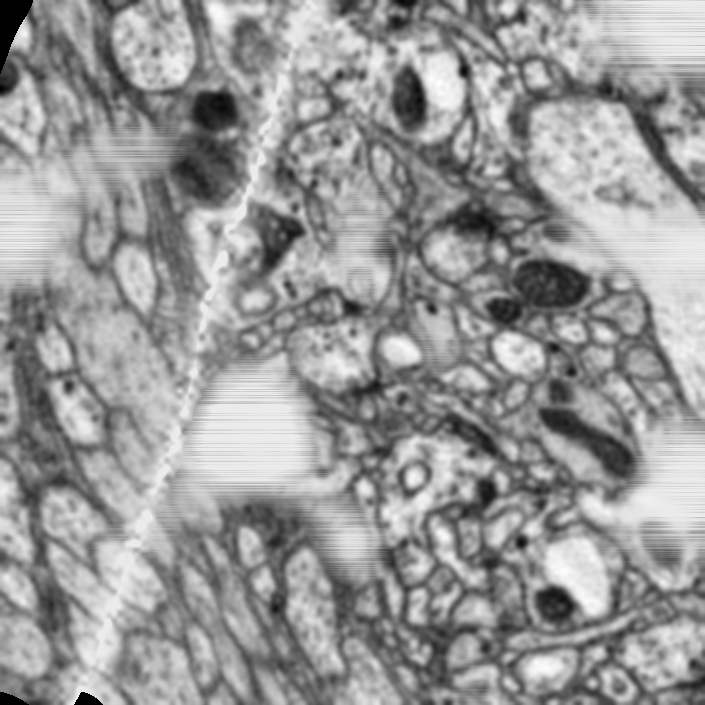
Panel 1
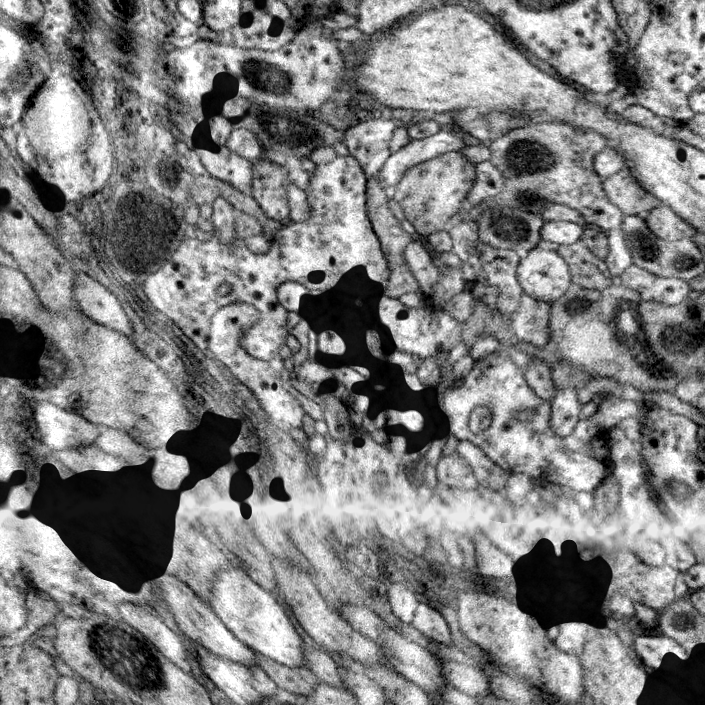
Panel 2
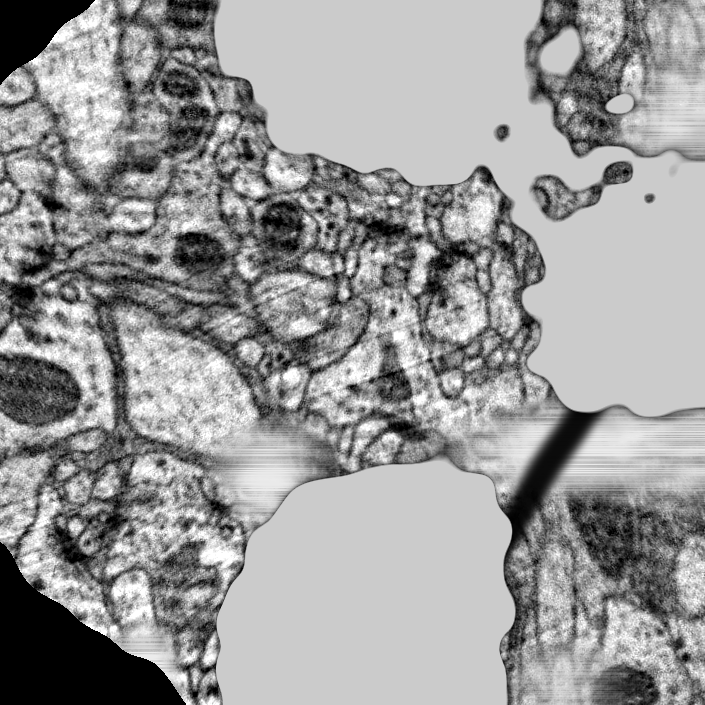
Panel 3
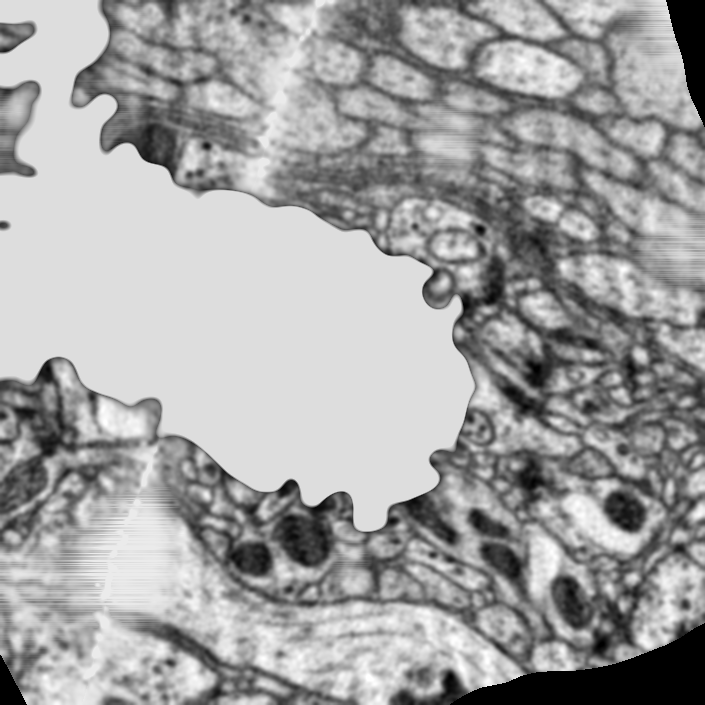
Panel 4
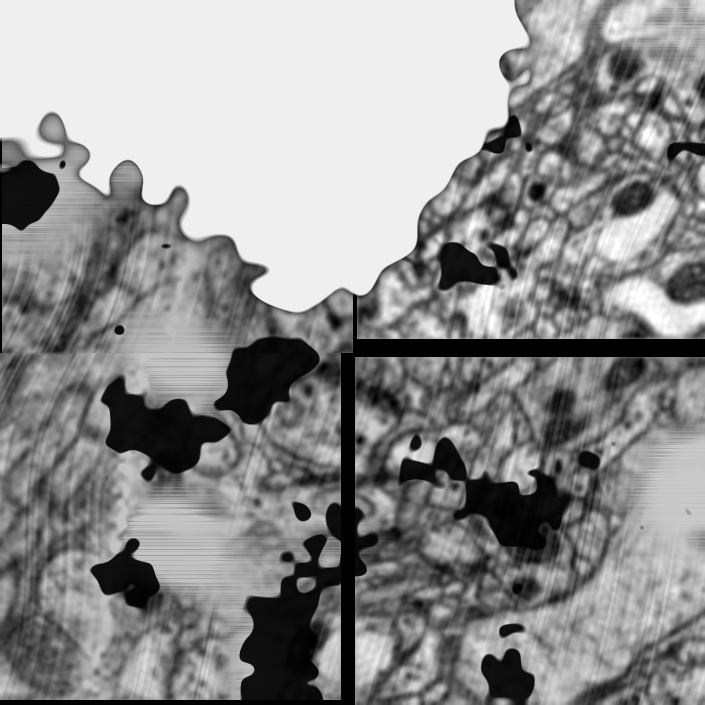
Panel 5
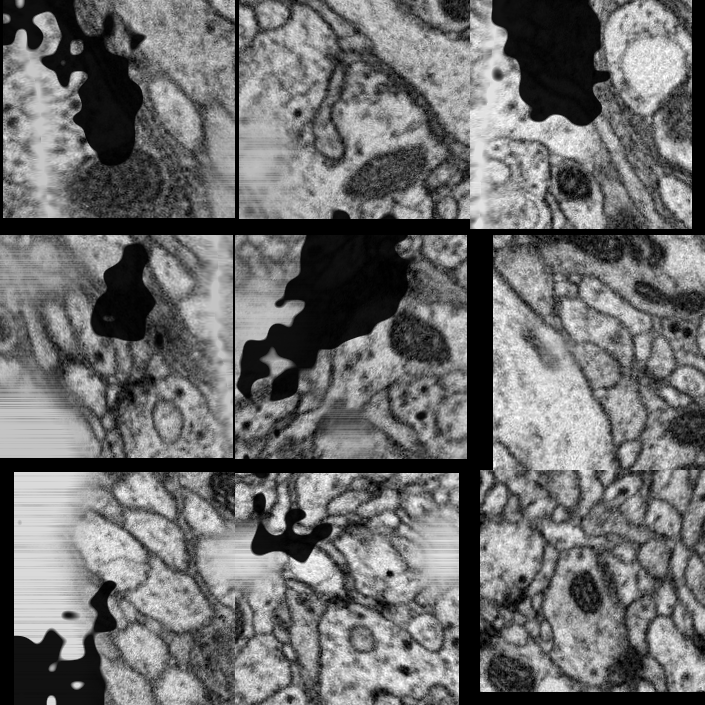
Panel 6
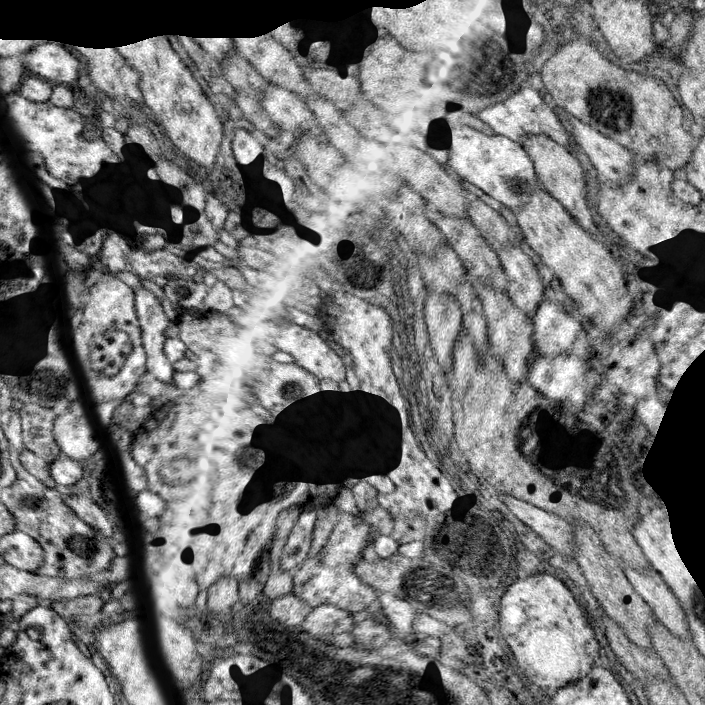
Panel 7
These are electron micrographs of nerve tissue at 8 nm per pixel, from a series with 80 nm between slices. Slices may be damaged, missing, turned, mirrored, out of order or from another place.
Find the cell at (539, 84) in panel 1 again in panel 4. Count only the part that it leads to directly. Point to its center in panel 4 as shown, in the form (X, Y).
(93, 507)

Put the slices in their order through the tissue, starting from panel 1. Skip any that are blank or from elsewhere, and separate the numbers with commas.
1, 5, 4, 6, 2, 3, 7

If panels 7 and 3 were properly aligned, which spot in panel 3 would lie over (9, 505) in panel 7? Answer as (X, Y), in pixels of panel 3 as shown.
(167, 176)

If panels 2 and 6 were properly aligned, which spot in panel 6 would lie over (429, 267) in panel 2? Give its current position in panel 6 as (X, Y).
(275, 607)

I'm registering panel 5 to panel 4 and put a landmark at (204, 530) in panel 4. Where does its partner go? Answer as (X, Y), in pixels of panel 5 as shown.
(490, 607)

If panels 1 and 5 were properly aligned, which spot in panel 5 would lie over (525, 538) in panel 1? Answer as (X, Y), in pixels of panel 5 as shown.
(575, 249)

